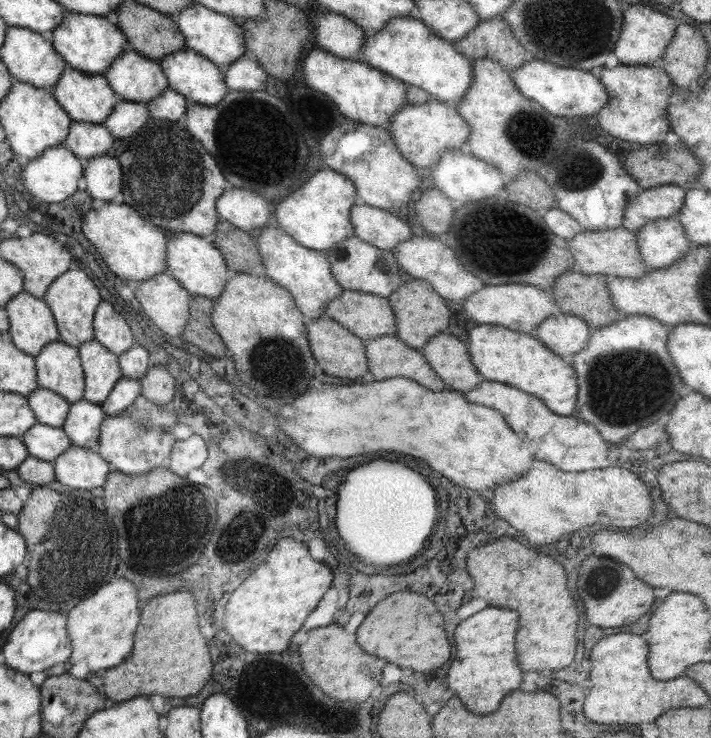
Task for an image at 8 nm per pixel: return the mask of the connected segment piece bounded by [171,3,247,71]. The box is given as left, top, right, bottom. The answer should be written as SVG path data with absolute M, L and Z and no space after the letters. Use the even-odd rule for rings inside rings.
M196 3L189 4L171 18L184 36L184 46L210 60L221 71L247 53L241 24L233 18Z

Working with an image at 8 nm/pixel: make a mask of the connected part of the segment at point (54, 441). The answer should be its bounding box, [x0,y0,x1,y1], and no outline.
[19,422,71,461]

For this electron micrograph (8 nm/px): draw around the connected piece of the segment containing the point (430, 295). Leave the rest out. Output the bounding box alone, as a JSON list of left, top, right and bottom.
[388,279,449,350]

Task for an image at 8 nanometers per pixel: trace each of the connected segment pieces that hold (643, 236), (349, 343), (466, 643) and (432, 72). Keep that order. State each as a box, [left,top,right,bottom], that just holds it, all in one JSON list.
[[635,217,692,269],[305,318,367,378],[447,608,521,712],[360,15,471,105]]

